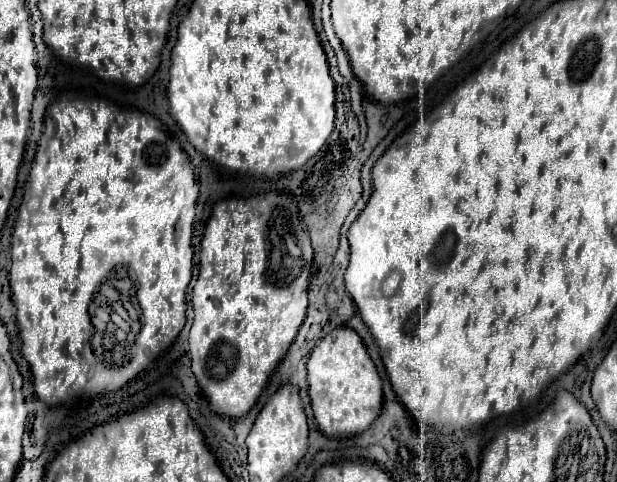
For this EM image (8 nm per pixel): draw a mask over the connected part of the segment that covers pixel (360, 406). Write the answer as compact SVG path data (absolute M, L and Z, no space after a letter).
M336 327L310 353L308 395L320 433L348 437L366 431L382 409L382 381L358 333L352 327Z

